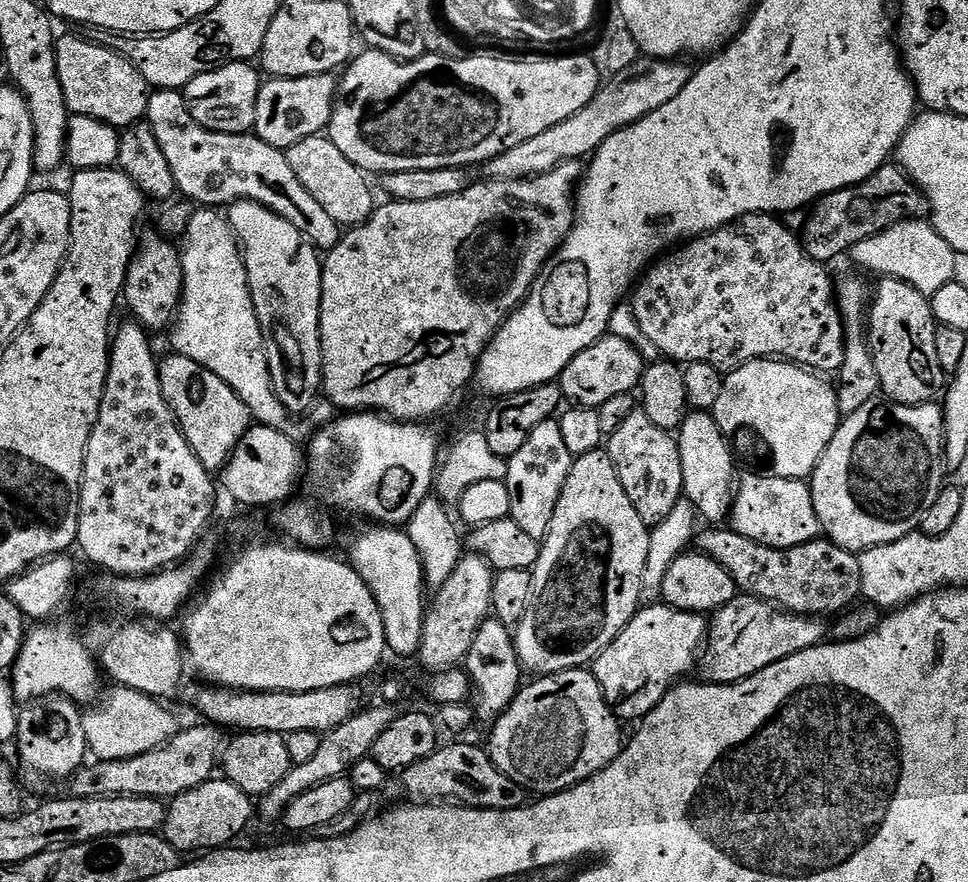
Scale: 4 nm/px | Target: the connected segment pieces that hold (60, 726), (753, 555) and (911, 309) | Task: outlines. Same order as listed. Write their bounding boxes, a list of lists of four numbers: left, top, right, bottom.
[[14,694,89,777],[696,526,861,616],[866,278,946,404]]

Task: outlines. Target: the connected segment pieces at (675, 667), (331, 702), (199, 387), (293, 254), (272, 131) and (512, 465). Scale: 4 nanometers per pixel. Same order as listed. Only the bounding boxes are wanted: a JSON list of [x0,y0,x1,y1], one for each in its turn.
[[594,602,706,702],[192,684,361,734],[159,354,254,474],[226,200,324,414],[254,74,337,150],[503,419,573,541]]

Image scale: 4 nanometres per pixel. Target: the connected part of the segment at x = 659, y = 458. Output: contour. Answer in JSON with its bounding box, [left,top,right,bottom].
[606,410,684,526]

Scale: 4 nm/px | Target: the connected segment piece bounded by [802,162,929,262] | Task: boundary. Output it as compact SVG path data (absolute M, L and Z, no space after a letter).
M889 162L870 178L849 188L821 196L811 205L802 231L802 243L811 260L829 262L848 254L855 243L904 220L919 220L929 211L928 199L904 169Z

